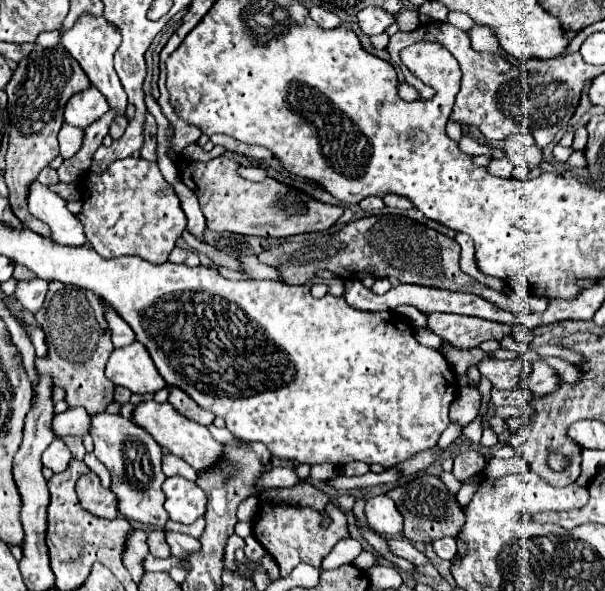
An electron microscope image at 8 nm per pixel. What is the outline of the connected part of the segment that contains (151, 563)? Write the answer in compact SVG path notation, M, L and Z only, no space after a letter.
M148 554L148 556L142 560L142 566L144 566L146 572L150 572L150 570L162 570L162 572L168 572L168 570L170 570L172 566L176 566L176 564L180 564L176 558L160 560L160 558L152 556L152 554Z

